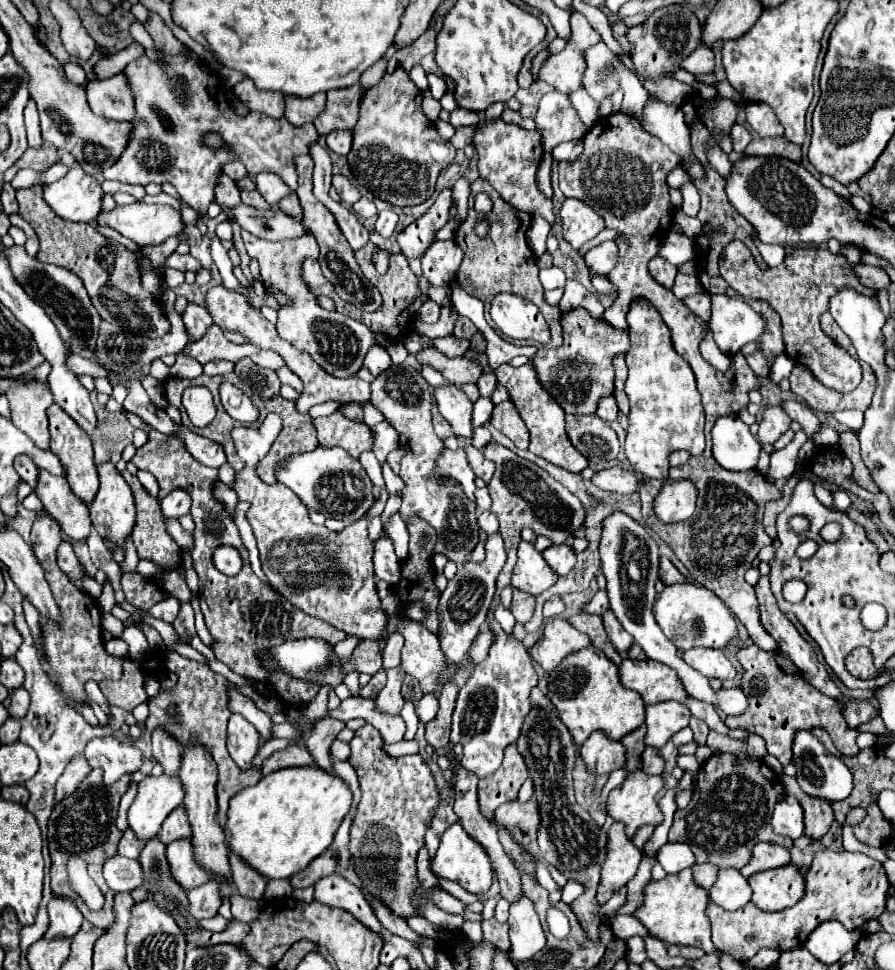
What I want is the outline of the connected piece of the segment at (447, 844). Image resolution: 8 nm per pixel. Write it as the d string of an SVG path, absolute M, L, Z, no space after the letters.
M460 822L452 824L442 834L440 848L438 848L436 858L432 862L432 870L438 876L446 878L446 880L458 882L464 890L468 890L472 894L484 894L484 892L488 892L490 884L492 884L492 878L494 878L494 866L492 866L492 860L490 860L488 852L484 850L484 846L480 842L476 842L470 836L466 836L466 830L462 828Z

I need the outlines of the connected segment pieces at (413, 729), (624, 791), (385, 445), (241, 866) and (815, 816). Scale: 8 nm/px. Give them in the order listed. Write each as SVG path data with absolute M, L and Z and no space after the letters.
M405 701L405 704L400 712L400 715L406 722L406 740L412 740L418 729L419 719L415 713L415 707L412 702Z
M642 770L628 772L624 784L616 786L608 796L608 816L626 824L630 836L644 824L660 824L664 814L658 808L656 794L662 788L664 776L650 776Z
M382 420L380 424L372 426L372 434L374 434L374 454L380 462L386 460L386 454L394 448L398 448L398 434L396 430L386 422Z
M230 852L228 860L230 860L230 868L232 868L232 880L238 888L238 892L242 896L262 898L264 886L266 886L264 876L258 874L254 868L248 868L248 864L244 860L240 860L234 852Z
M784 774L780 780L782 780L784 788L786 788L786 794L794 796L800 802L800 806L804 808L804 826L806 826L804 834L810 836L810 838L814 838L814 840L822 838L828 832L830 824L834 822L832 806L828 804L828 800L806 796L802 792L802 788L798 788L796 778L790 778L790 776Z

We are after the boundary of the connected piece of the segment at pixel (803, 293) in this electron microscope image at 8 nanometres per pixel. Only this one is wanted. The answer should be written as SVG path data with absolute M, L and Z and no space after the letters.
M730 242L720 256L720 274L742 298L746 300L766 300L782 318L782 336L786 344L786 354L800 366L810 368L810 372L826 387L838 392L852 392L860 384L862 368L846 350L840 350L830 336L820 328L820 316L828 312L830 298L842 288L858 290L870 298L878 298L876 290L868 290L858 284L852 268L842 260L842 256L832 254L822 248L794 248L786 254L784 262L766 272L754 262L754 256L742 242Z

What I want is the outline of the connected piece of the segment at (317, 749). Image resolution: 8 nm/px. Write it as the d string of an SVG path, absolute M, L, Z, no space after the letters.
M326 716L322 720L314 722L314 728L310 736L306 738L306 746L310 752L314 752L314 762L316 766L330 770L332 772L332 760L330 760L330 744L336 740L336 734L344 728L344 722Z

